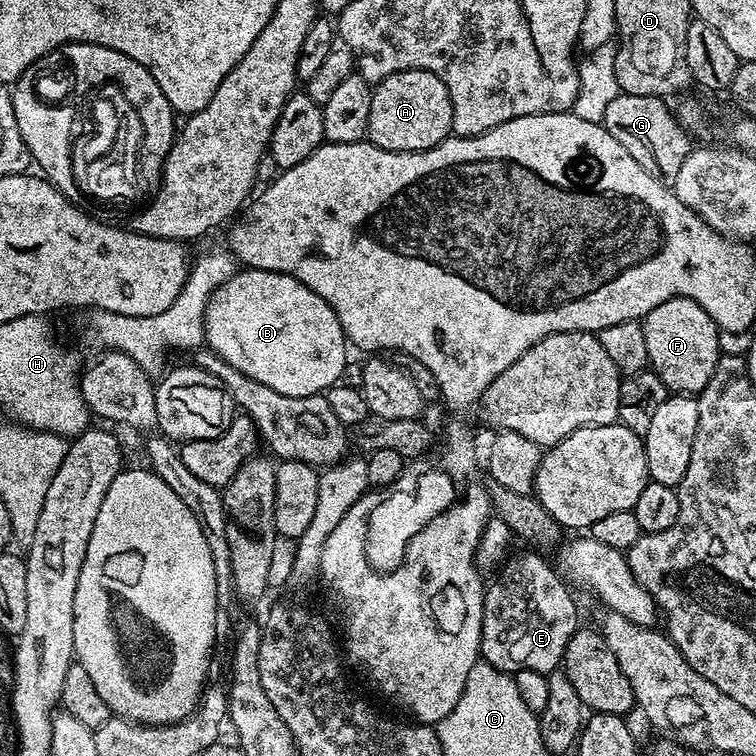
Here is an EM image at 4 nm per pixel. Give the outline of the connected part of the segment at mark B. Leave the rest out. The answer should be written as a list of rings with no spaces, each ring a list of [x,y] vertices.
[[[250,267],[237,271],[235,276],[230,277],[215,291],[207,306],[207,314],[204,319],[204,339],[207,347],[216,352],[218,358],[222,358],[230,366],[234,366],[234,370],[242,370],[242,374],[246,374],[246,378],[254,378],[258,382],[262,382],[262,386],[270,386],[270,390],[278,390],[278,394],[287,396],[318,396],[327,393],[333,384],[341,383],[343,376],[340,375],[343,374],[344,367],[348,364],[348,352],[350,353],[350,345],[344,337],[342,322],[338,322],[338,314],[334,314],[334,310],[330,310],[328,303],[323,298],[318,298],[318,294],[314,294],[314,290],[310,290],[310,286],[302,286],[302,282],[298,282],[298,278],[290,278],[286,274]]]

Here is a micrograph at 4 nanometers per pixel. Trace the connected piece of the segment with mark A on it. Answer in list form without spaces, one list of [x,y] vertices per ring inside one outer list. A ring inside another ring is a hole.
[[[426,70],[390,74],[372,89],[367,139],[382,150],[425,152],[447,140],[452,132],[452,103],[448,88]]]

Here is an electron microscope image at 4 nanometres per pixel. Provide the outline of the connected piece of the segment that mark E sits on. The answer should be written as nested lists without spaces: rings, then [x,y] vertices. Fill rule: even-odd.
[[[537,551],[520,552],[509,555],[499,569],[496,580],[487,585],[483,602],[481,657],[485,663],[509,674],[522,669],[534,670],[547,675],[555,671],[562,663],[569,640],[580,626],[578,608],[566,588],[567,583]]]

